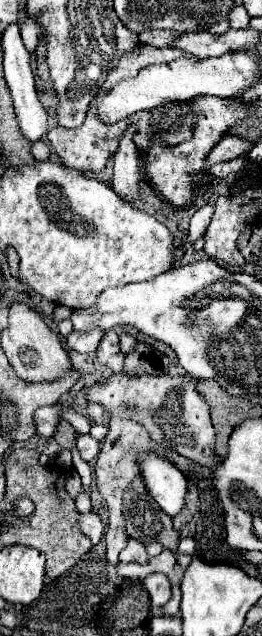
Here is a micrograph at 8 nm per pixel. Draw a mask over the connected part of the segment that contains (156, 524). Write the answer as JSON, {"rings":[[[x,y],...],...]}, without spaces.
{"rings":[[[137,474],[133,486],[127,488],[123,496],[123,508],[125,508],[125,530],[131,538],[143,544],[159,542],[163,544],[163,548],[171,552],[177,550],[179,532],[173,530],[171,518],[165,512],[161,512],[161,508],[157,508],[157,502],[149,498],[141,474]]]}

